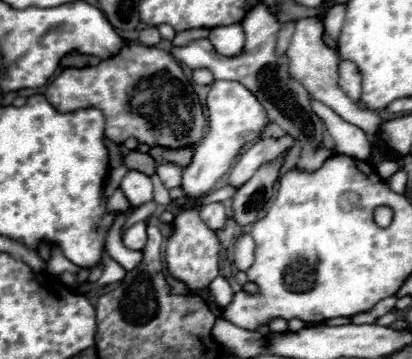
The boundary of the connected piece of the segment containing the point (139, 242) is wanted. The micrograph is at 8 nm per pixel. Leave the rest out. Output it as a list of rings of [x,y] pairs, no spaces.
[[[140,221],[140,223],[134,223],[132,227],[128,227],[122,235],[122,241],[128,249],[142,249],[144,247],[144,241],[146,241],[146,223]]]

